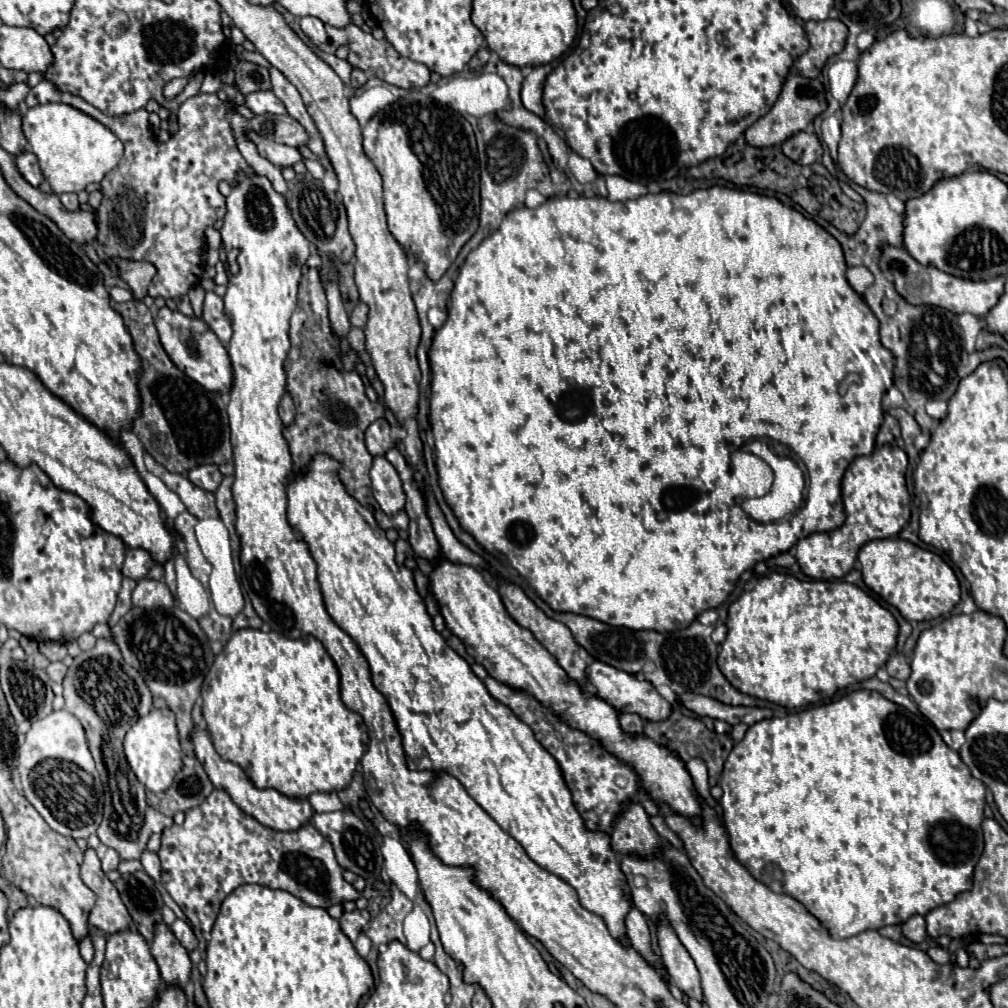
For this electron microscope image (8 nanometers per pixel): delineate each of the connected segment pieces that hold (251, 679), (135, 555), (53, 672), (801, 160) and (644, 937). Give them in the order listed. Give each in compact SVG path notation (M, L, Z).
M252 628L232 632L202 684L202 700L202 714L216 752L224 760L242 766L258 788L274 788L290 798L346 788L368 748L364 718L340 700L338 668L314 636L292 640L278 632Z
M128 548L126 550L126 562L124 562L122 574L132 578L132 580L140 580L156 564L158 562L152 560L152 556L148 556L148 552L144 552L144 548Z
M50 662L50 666L46 668L48 676L54 680L54 682L62 682L64 674L66 674L66 666L62 662Z
M798 132L782 144L782 152L798 164L814 164L822 160L822 144L814 132Z
M632 908L632 912L628 912L626 916L626 930L628 936L632 940L632 948L646 960L646 964L650 964L652 968L656 968L656 972L662 976L662 980L670 986L666 972L662 970L660 958L652 952L652 938L650 938L650 928L646 924L646 918L642 916L642 912L638 908Z

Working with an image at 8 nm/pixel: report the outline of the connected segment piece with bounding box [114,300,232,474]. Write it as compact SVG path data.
M130 300L124 304L114 304L114 310L124 316L126 328L134 338L134 348L142 358L142 374L138 382L142 396L142 414L134 420L132 432L142 440L144 450L152 454L156 462L164 464L170 472L180 474L190 472L200 464L222 466L230 462L230 428L222 398L214 392L204 390L172 364L160 344L152 314L144 302Z

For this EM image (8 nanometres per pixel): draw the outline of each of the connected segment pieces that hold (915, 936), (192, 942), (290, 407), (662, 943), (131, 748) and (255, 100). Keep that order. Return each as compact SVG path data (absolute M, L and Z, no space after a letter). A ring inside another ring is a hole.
M912 916L908 922L902 924L902 932L912 942L922 942L926 938L926 922L922 916Z
M176 920L176 922L170 926L170 930L176 934L176 938L180 940L180 944L182 944L188 952L192 952L192 950L198 946L198 940L196 940L196 936L194 936L194 932L192 932L192 928L190 928L188 922Z
M284 394L282 402L280 402L280 418L282 418L282 424L284 426L290 426L294 422L294 416L296 416L296 408L294 408L294 402L288 394Z
M660 920L660 924L658 924L658 946L660 946L662 962L670 974L670 980L688 998L702 1002L698 968L666 920Z
M152 710L148 716L140 718L124 738L124 754L126 760L136 774L138 782L144 784L154 794L162 794L170 788L174 776L182 768L182 748L178 738L178 728L174 722L172 712L166 710Z
M272 90L268 92L252 92L244 96L244 106L250 108L254 114L286 114L284 104L276 98Z

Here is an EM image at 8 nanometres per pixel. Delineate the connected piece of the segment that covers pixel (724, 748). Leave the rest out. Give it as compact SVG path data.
M674 704L674 710L672 710L672 714L666 720L660 720L660 722L644 722L644 734L650 736L654 742L672 748L686 762L690 758L702 756L702 760L708 764L710 786L716 786L718 784L720 772L722 772L722 766L724 766L724 760L728 758L728 754L730 754L730 750L734 746L734 740L728 734L722 734L722 736L718 734L718 750L716 750L716 732L714 730L708 730L704 722L700 726L700 718L684 716L682 710L680 710L680 704Z

